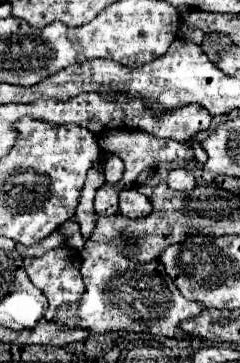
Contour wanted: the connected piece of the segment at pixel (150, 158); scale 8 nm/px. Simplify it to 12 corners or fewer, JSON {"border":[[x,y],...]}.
{"border":[[131,128],[99,136],[125,162],[121,188],[157,162],[195,162],[185,142]]}

